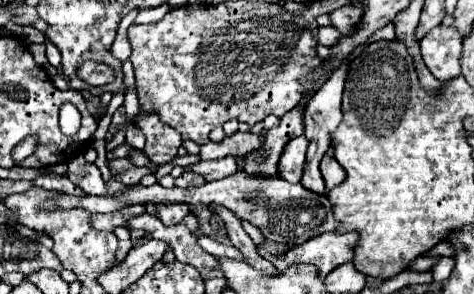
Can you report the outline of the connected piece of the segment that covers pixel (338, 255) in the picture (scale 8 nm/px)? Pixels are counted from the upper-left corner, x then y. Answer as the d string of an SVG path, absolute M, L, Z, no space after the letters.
M357 231L349 233L325 233L309 239L309 243L297 245L289 249L283 257L275 259L275 253L280 251L280 244L266 239L257 246L258 253L270 261L278 271L285 271L293 263L311 263L321 271L321 277L331 273L335 267L353 261L355 245L359 241Z

